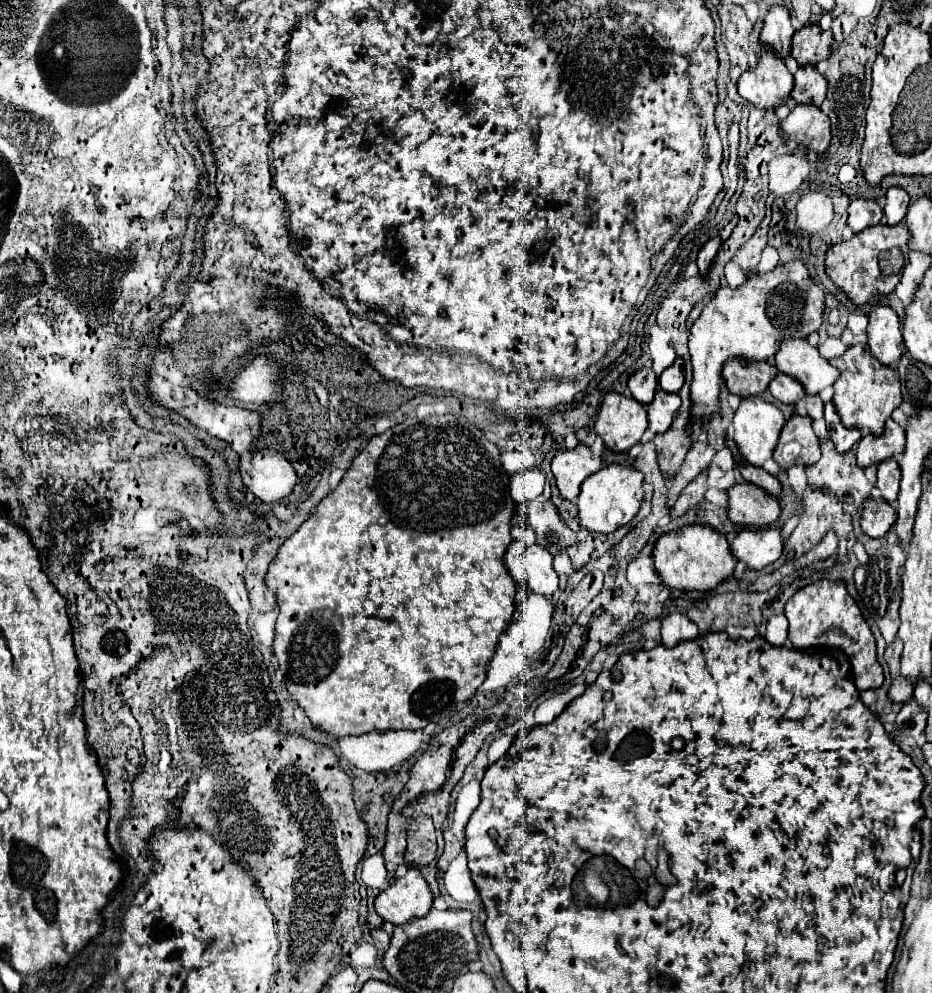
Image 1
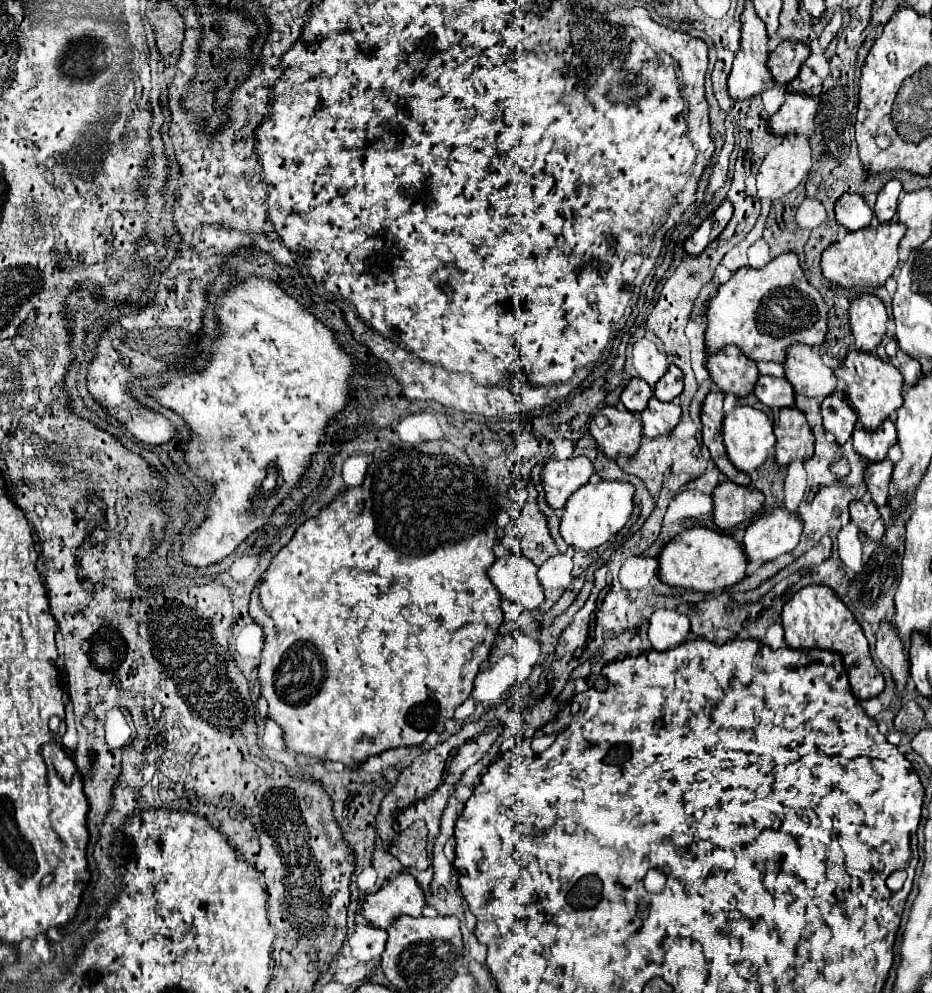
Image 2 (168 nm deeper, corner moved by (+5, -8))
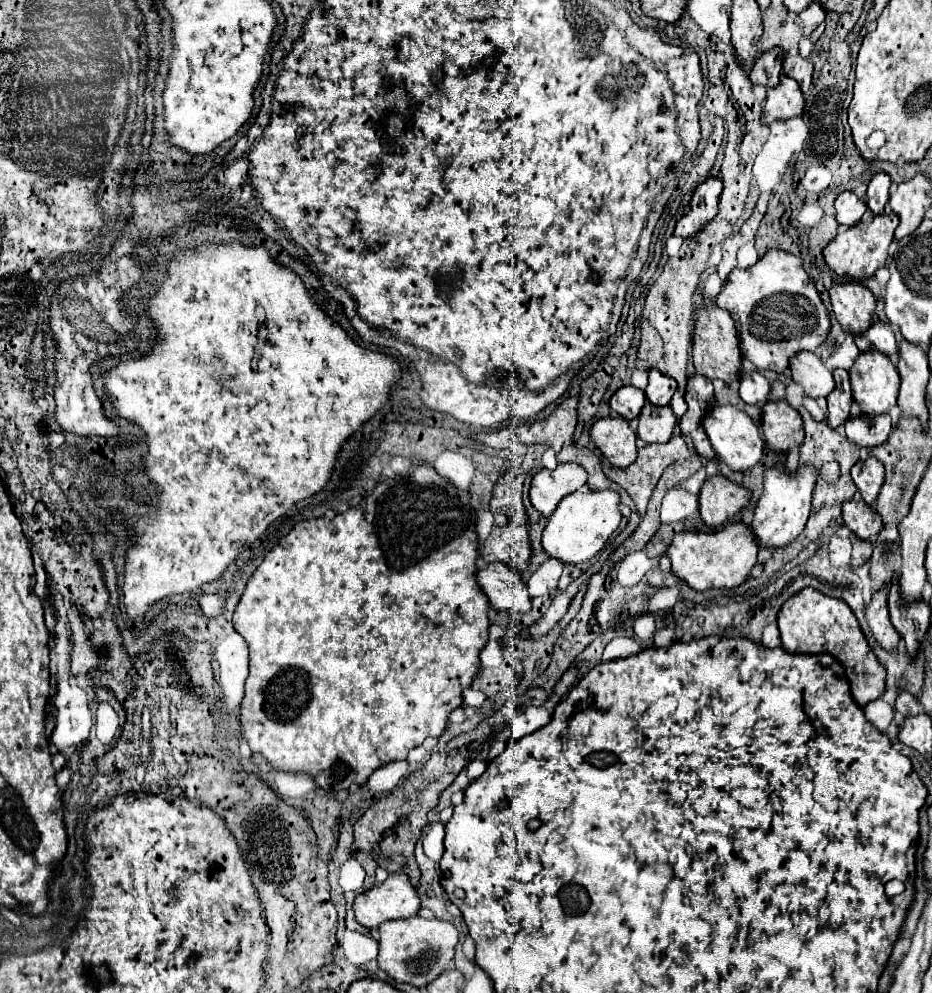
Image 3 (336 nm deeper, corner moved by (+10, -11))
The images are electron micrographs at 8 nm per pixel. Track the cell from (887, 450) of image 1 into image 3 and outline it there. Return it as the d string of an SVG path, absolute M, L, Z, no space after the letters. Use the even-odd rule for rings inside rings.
M860 413L858 417L850 417L846 423L846 437L858 445L858 447L876 447L888 439L892 431L890 415L864 415Z

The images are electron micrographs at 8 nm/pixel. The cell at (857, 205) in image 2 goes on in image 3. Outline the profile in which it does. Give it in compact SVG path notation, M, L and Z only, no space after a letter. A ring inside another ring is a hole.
M844 191L836 197L836 219L840 225L846 225L846 227L852 227L856 225L862 215L868 211L866 203L862 199L858 199L852 191Z

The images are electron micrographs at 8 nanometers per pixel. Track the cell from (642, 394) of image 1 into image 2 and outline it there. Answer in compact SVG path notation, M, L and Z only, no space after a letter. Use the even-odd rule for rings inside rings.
M631 378L629 384L625 386L623 394L621 394L621 402L631 412L643 412L645 404L649 402L651 396L653 396L653 390L651 390L651 386L645 380Z

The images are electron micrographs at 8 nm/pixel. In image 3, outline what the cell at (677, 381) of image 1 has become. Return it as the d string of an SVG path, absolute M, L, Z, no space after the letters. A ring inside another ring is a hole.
M648 369L648 387L646 397L652 405L668 405L676 391L676 381L662 375L658 369Z

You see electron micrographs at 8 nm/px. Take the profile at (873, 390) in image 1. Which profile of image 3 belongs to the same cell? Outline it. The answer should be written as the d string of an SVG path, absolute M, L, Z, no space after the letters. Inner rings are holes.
M880 351L860 353L850 369L854 401L868 415L886 413L896 405L900 375L888 355Z

